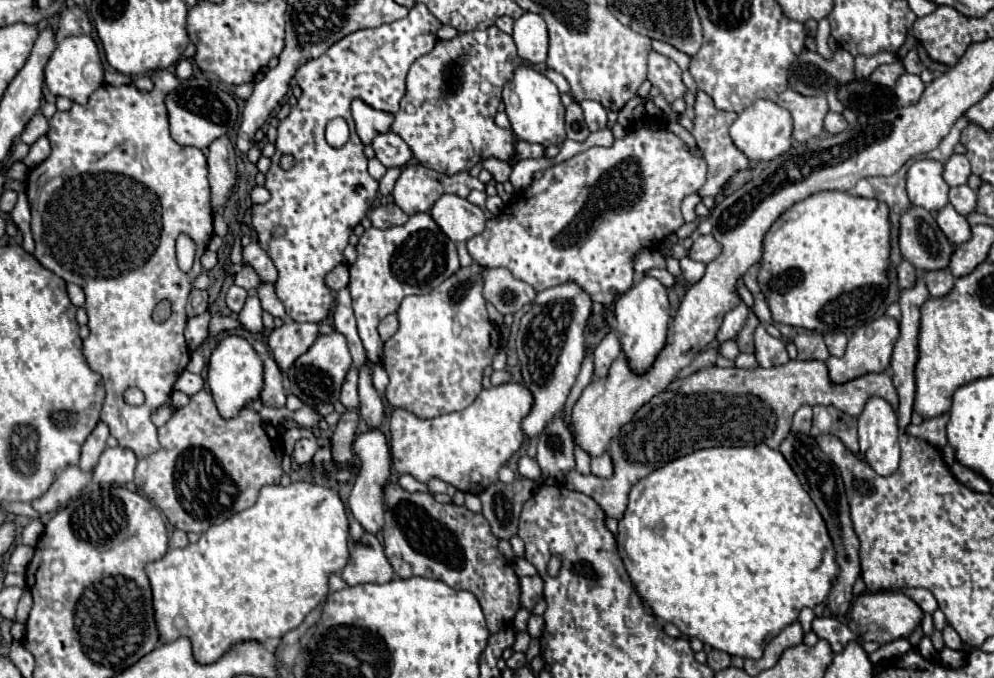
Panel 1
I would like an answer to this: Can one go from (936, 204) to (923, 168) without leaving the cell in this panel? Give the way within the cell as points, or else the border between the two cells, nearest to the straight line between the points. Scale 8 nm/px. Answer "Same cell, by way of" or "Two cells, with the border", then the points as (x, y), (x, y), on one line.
Same cell, by way of (930, 175)

